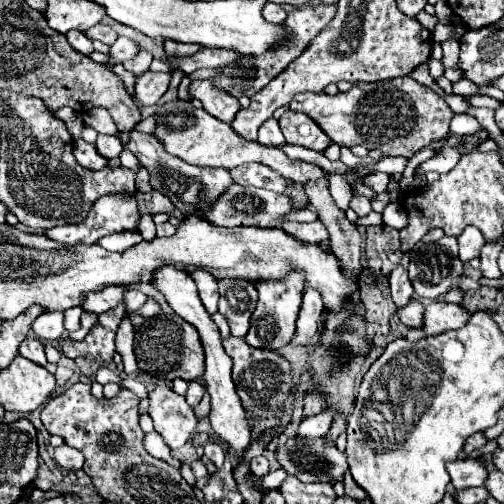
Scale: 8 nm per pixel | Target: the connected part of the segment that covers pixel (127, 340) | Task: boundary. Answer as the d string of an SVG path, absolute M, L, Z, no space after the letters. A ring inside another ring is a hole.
M123 318L119 324L119 330L117 330L117 352L123 358L125 372L137 370L137 360L135 360L135 352L133 352L133 336L135 336L135 328L133 328L131 320Z

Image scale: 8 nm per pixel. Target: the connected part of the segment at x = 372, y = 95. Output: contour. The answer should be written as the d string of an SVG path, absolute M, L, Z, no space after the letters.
M409 76L379 82L379 84L357 84L349 92L337 96L299 94L289 104L291 110L311 116L325 134L339 146L365 146L367 150L381 150L383 156L405 156L411 158L431 142L439 142L451 136L449 124L453 110L449 104L425 84L411 80Z

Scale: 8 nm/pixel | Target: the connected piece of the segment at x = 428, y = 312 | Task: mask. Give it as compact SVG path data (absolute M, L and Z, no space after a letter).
M431 302L425 308L425 324L423 330L427 336L435 336L447 330L455 330L467 324L471 312L463 304L449 304L449 302Z

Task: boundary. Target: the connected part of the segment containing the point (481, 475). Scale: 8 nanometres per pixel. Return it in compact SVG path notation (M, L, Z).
M475 458L455 460L447 464L447 472L451 476L451 484L455 486L455 490L483 486L487 480L487 468L483 468L483 464L479 464L479 460Z

